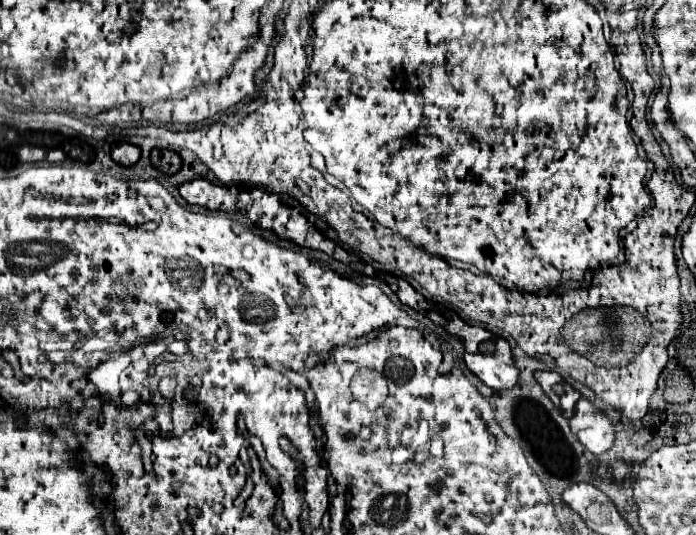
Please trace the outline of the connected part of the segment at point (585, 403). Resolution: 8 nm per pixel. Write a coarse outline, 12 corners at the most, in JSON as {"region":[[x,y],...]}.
{"region":[[580,399],[570,427],[594,455],[616,439],[614,423]]}

